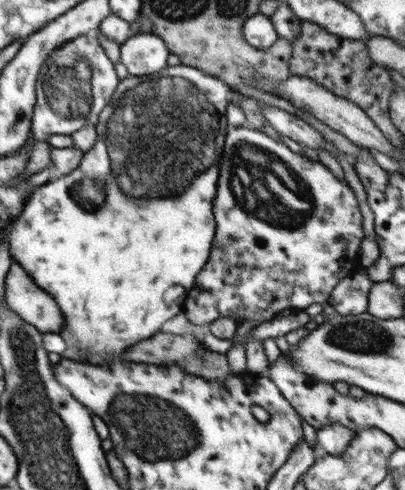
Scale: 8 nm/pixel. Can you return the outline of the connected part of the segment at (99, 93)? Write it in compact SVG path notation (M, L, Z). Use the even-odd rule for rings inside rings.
M85 34L66 41L64 45L56 48L47 59L46 63L40 68L37 82L35 83L36 103L33 107L31 120L31 132L35 142L46 141L50 135L70 135L85 125L96 125L99 122L100 113L112 95L117 90L120 83L113 61L106 55L105 50L100 45L96 35Z

